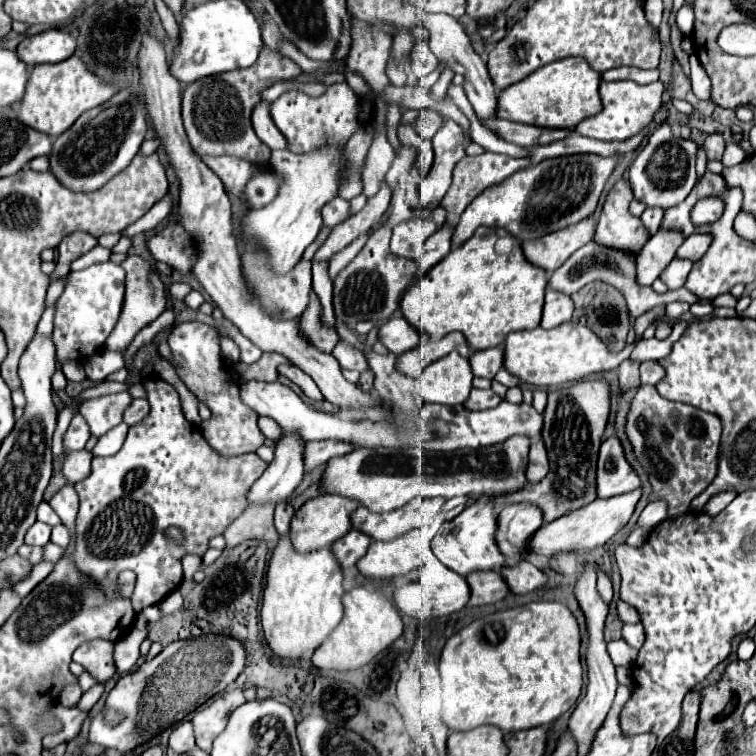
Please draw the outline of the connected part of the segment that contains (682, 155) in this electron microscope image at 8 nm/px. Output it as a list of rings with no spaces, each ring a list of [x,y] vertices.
[[[669,125],[655,129],[649,135],[649,143],[643,151],[637,153],[631,165],[631,189],[637,201],[645,203],[647,207],[673,207],[679,205],[693,189],[697,181],[695,173],[695,151],[697,145],[691,139],[681,139],[671,131]]]

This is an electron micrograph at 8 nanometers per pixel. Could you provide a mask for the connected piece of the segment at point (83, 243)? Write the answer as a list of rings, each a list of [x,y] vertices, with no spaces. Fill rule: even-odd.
[[[71,233],[67,237],[63,237],[63,241],[59,243],[59,261],[55,271],[49,275],[51,283],[59,281],[61,277],[65,277],[69,273],[69,265],[71,261],[75,261],[77,257],[81,257],[83,253],[87,253],[89,249],[93,249],[97,245],[97,239],[89,233]]]

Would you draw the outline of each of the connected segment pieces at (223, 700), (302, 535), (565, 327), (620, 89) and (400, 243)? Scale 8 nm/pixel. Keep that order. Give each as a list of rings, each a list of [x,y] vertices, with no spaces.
[[[235,689],[235,691],[223,693],[209,707],[195,713],[195,717],[191,721],[193,721],[193,727],[195,727],[195,737],[197,737],[199,749],[203,749],[207,753],[211,751],[215,737],[225,731],[231,711],[235,707],[239,707],[241,703],[245,703],[245,697],[243,697],[241,689]]]
[[[323,493],[315,499],[309,499],[299,511],[295,511],[291,521],[291,541],[297,551],[315,551],[321,547],[333,545],[337,539],[341,539],[345,533],[351,531],[351,513],[359,507],[359,501]]]
[[[561,323],[553,329],[535,327],[531,331],[515,331],[505,339],[505,369],[517,375],[523,383],[537,387],[553,387],[567,381],[579,381],[591,373],[617,369],[627,359],[634,347],[642,340],[637,339],[620,353],[611,353],[603,339],[595,335],[589,327],[577,323]]]
[[[613,81],[613,83],[601,83],[599,93],[601,93],[601,101],[603,101],[603,111],[583,119],[575,131],[585,135],[585,137],[593,137],[593,139],[601,139],[601,141],[625,141],[633,135],[637,135],[645,125],[649,125],[653,121],[655,111],[663,105],[663,83],[655,81],[649,85],[639,85],[635,81]]]
[[[413,216],[407,221],[401,221],[393,229],[391,237],[391,253],[397,257],[419,259],[423,255],[423,243],[437,231],[433,221],[423,221],[420,216]]]

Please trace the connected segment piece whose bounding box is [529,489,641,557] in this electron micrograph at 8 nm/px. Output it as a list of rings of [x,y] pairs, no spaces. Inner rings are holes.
[[[641,489],[611,497],[611,499],[595,499],[593,503],[573,511],[571,515],[565,515],[553,523],[543,525],[531,539],[531,553],[541,553],[541,555],[555,555],[559,551],[581,551],[581,549],[593,549],[599,545],[605,545],[617,531],[621,531],[627,521],[631,519],[635,505],[641,497]]]

